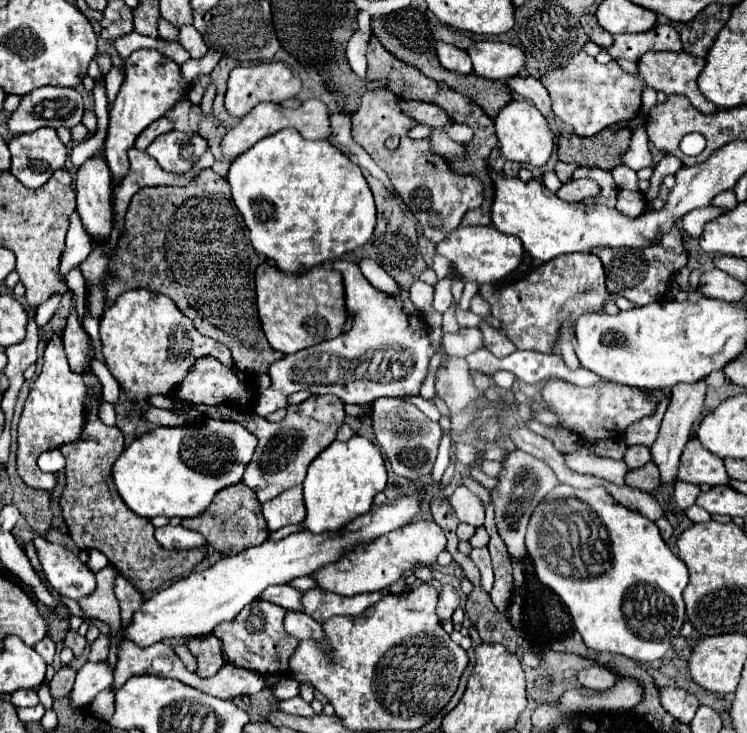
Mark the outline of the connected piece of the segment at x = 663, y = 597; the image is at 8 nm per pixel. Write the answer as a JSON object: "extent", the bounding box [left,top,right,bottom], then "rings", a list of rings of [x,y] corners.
{"extent":[541,486,689,662],"rings":[[[559,486],[557,494],[581,498],[581,502],[589,502],[597,512],[611,536],[613,566],[601,578],[569,580],[557,578],[557,574],[543,574],[541,582],[561,596],[587,648],[621,654],[635,662],[659,660],[669,650],[671,640],[679,634],[685,622],[681,592],[689,582],[687,566],[665,544],[655,522],[625,510],[625,506],[617,504],[605,488],[577,490]]]}

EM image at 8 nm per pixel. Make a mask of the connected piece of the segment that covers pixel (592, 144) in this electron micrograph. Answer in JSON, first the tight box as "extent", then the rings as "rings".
{"extent":[557,128,629,170],"rings":[[[605,128],[591,138],[583,138],[573,132],[563,132],[557,140],[557,156],[559,160],[573,162],[577,166],[597,166],[613,170],[623,164],[621,156],[627,152],[629,142],[629,128],[621,128],[619,132]]]}

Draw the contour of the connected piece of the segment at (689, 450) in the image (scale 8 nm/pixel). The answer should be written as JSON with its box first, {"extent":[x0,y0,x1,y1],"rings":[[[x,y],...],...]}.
{"extent":[679,438,729,486],"rings":[[[691,438],[681,454],[679,480],[689,484],[709,484],[709,486],[729,486],[729,476],[723,460],[701,446],[697,438]]]}

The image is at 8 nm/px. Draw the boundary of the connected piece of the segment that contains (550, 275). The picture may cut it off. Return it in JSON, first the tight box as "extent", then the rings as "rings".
{"extent":[479,254,611,354],"rings":[[[565,254],[541,264],[515,284],[505,288],[485,284],[479,292],[491,304],[491,314],[503,322],[505,334],[517,348],[545,354],[553,352],[563,320],[569,320],[571,326],[575,326],[575,320],[581,314],[601,312],[603,304],[611,300],[605,286],[603,264],[593,254]]]}

